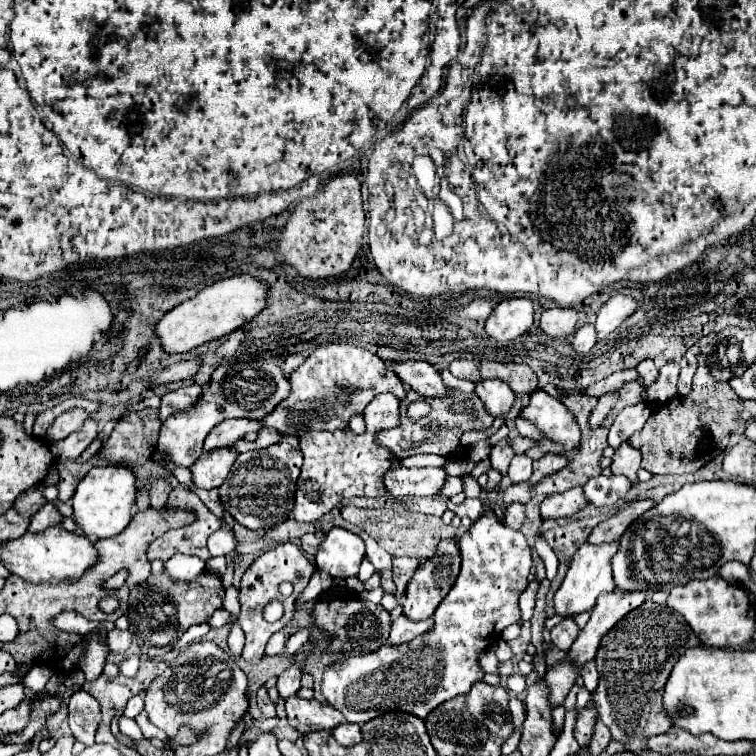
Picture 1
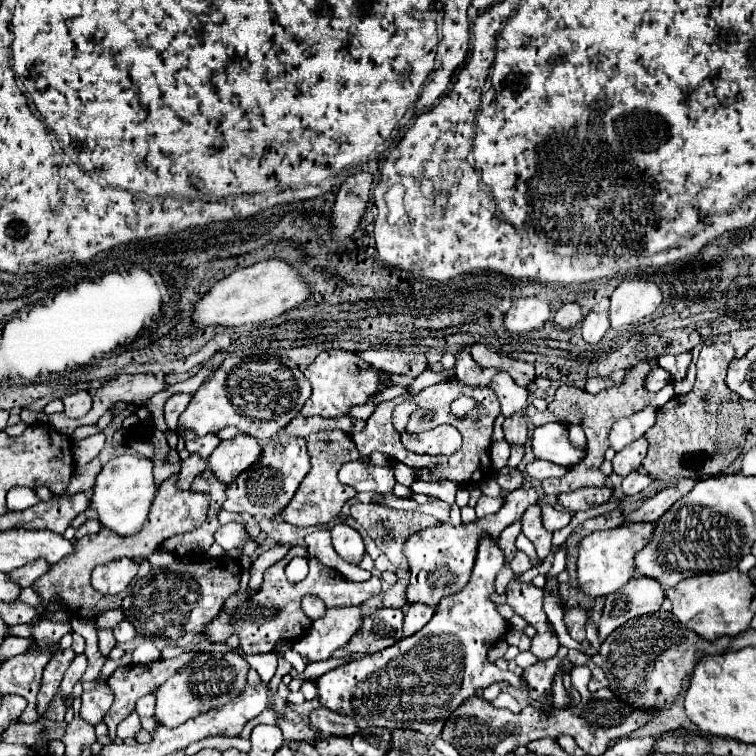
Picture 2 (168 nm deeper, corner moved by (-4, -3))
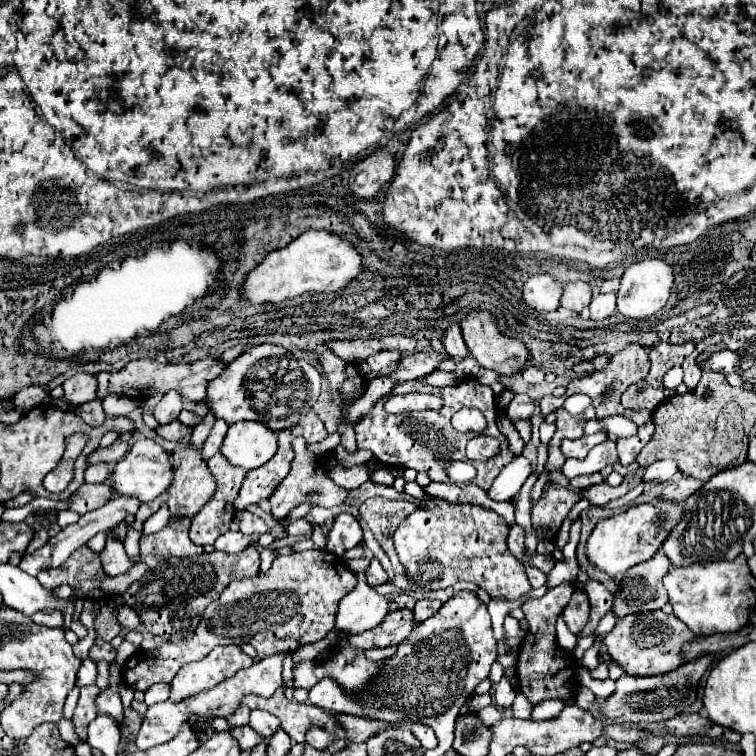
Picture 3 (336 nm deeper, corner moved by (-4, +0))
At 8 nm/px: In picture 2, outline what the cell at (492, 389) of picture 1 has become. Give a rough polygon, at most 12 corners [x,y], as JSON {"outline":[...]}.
{"outline":[[470,353],[458,355],[456,379],[470,387],[490,387],[496,369],[478,367]]}

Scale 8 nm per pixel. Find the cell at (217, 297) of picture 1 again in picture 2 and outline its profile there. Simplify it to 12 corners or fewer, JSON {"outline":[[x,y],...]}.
{"outline":[[286,261],[218,281],[192,327],[264,323],[298,307],[308,285]]}

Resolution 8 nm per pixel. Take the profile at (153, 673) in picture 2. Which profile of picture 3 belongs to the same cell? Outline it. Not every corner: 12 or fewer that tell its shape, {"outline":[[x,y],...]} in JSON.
{"outline":[[328,550],[230,582],[192,636],[138,650],[124,682],[170,682],[212,648],[294,652],[334,628],[354,572]]}

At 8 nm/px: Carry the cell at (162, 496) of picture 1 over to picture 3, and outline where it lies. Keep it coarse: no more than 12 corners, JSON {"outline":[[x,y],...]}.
{"outline":[[216,420],[202,454],[208,460],[220,450],[228,426],[224,420]]}

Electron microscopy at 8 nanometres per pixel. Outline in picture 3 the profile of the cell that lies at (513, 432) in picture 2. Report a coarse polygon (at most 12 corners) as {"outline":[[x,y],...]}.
{"outline":[[516,394],[506,408],[510,420],[530,418],[534,400]]}

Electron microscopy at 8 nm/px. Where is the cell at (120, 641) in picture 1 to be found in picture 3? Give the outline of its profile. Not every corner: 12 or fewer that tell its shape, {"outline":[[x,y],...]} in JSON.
{"outline":[[128,604],[120,606],[118,620],[126,630],[140,628],[140,616]]}

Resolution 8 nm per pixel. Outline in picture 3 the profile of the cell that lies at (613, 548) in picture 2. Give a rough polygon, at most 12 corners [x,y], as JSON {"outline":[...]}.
{"outline":[[654,498],[596,524],[586,546],[618,578],[650,560],[684,518]]}

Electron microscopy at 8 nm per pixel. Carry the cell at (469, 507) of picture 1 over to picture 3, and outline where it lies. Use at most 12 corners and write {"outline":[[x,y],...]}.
{"outline":[[516,456],[492,482],[488,496],[512,500],[532,474],[524,456]]}

